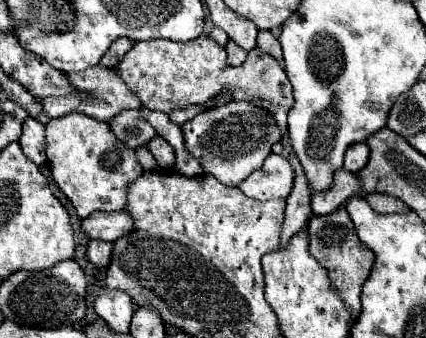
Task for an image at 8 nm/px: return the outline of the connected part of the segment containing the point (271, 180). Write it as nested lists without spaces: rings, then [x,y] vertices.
[[[271,153],[259,171],[253,171],[239,189],[257,201],[267,201],[273,197],[289,197],[295,181],[295,171],[285,155]]]

